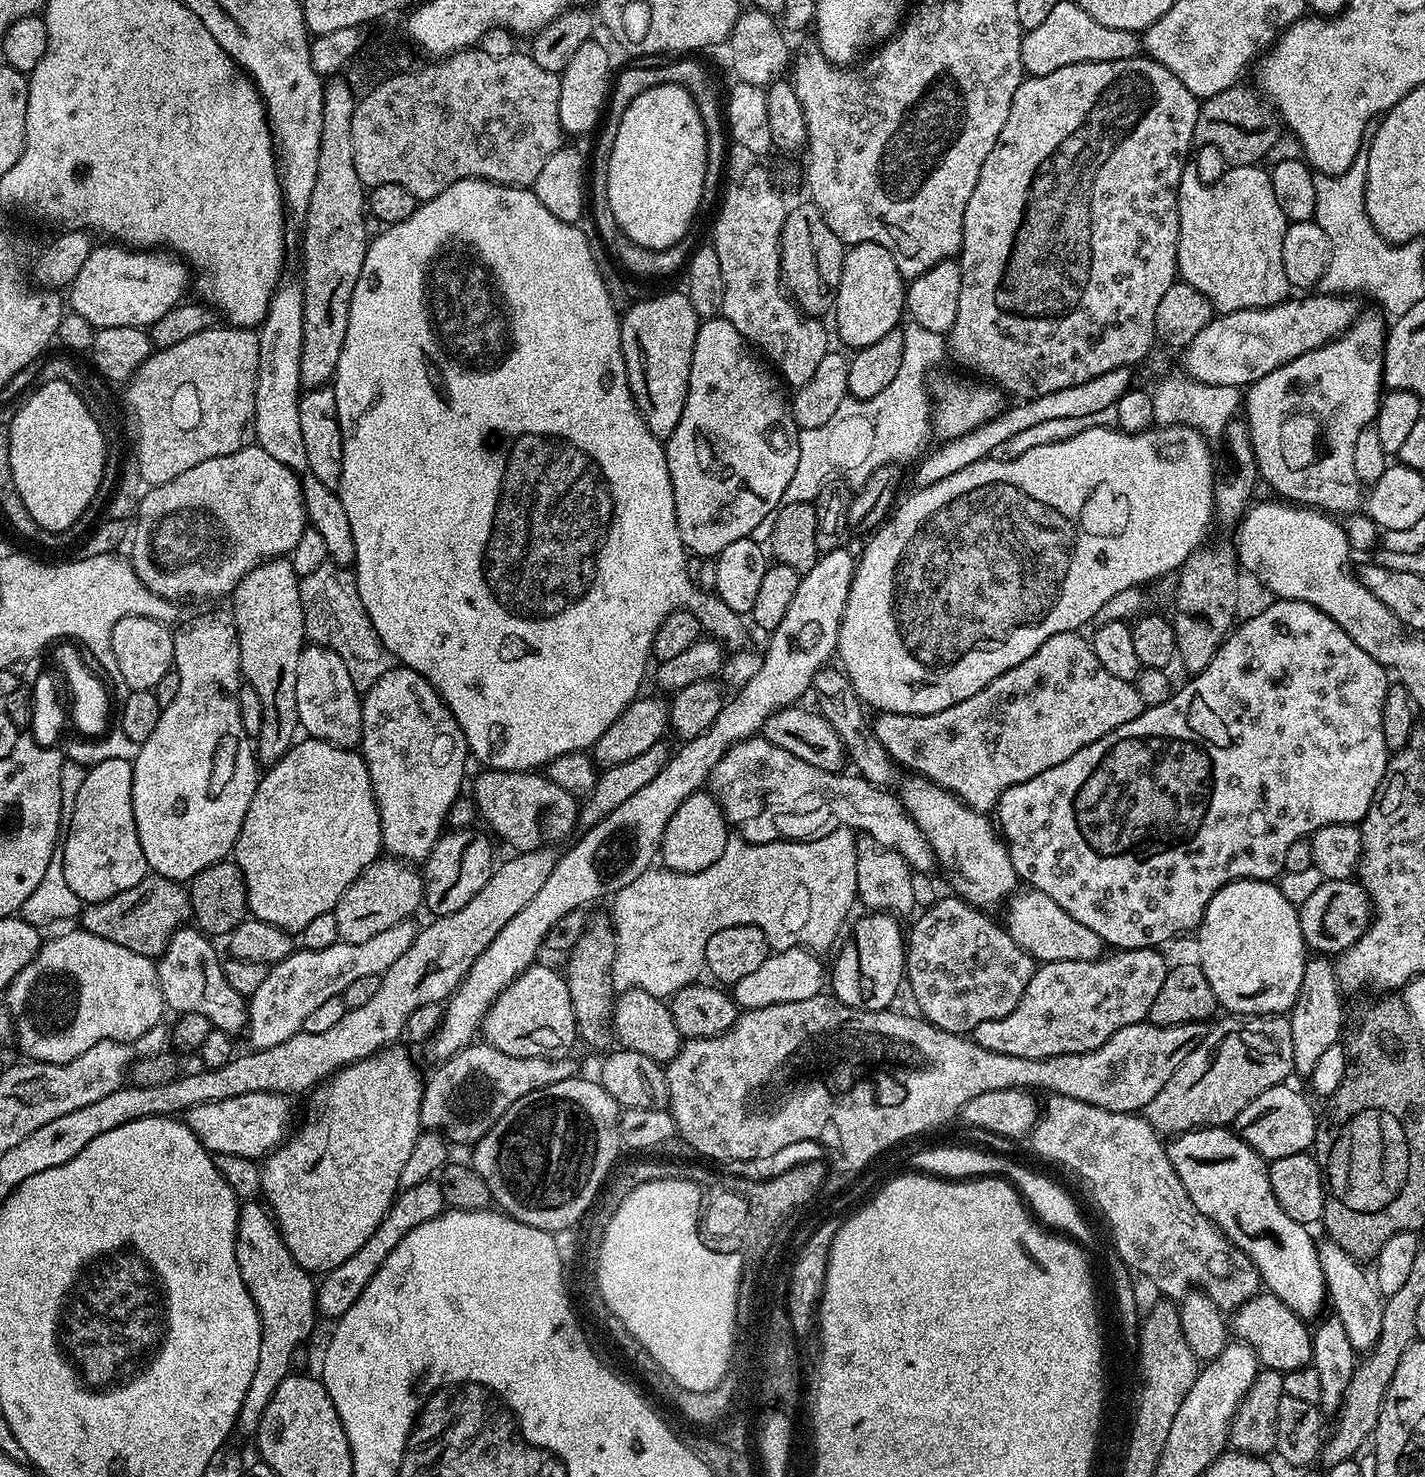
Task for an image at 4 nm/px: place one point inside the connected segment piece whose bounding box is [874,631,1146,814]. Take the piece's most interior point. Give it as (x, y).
(1059, 701)

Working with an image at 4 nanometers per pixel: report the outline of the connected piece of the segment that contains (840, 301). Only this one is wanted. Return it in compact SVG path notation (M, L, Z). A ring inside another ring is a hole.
M874 242L851 245L844 253L842 278L836 291L836 332L845 349L859 350L878 342L882 334L897 331L906 312L906 280L886 246Z

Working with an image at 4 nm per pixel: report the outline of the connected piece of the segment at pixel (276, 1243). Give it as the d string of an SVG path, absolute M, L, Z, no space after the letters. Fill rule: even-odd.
M259 1199L240 1204L236 1223L236 1257L242 1282L260 1315L258 1366L254 1378L250 1378L250 1390L246 1390L246 1398L242 1398L238 1417L239 1431L252 1434L260 1424L270 1398L274 1398L274 1390L278 1390L280 1383L293 1371L292 1359L296 1351L303 1346L304 1339L318 1321L317 1281L313 1273L294 1262L271 1211Z

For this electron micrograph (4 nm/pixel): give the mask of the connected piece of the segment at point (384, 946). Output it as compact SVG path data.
M411 919L398 922L398 926L390 926L390 930L382 930L382 934L374 934L374 938L361 944L341 942L326 950L293 950L285 960L271 965L266 978L262 978L262 986L248 1000L246 1037L252 1043L249 1045L257 1049L286 1042L286 1038L303 1029L306 1017L321 1002L343 994L357 978L383 974L412 945L418 931L412 923Z

